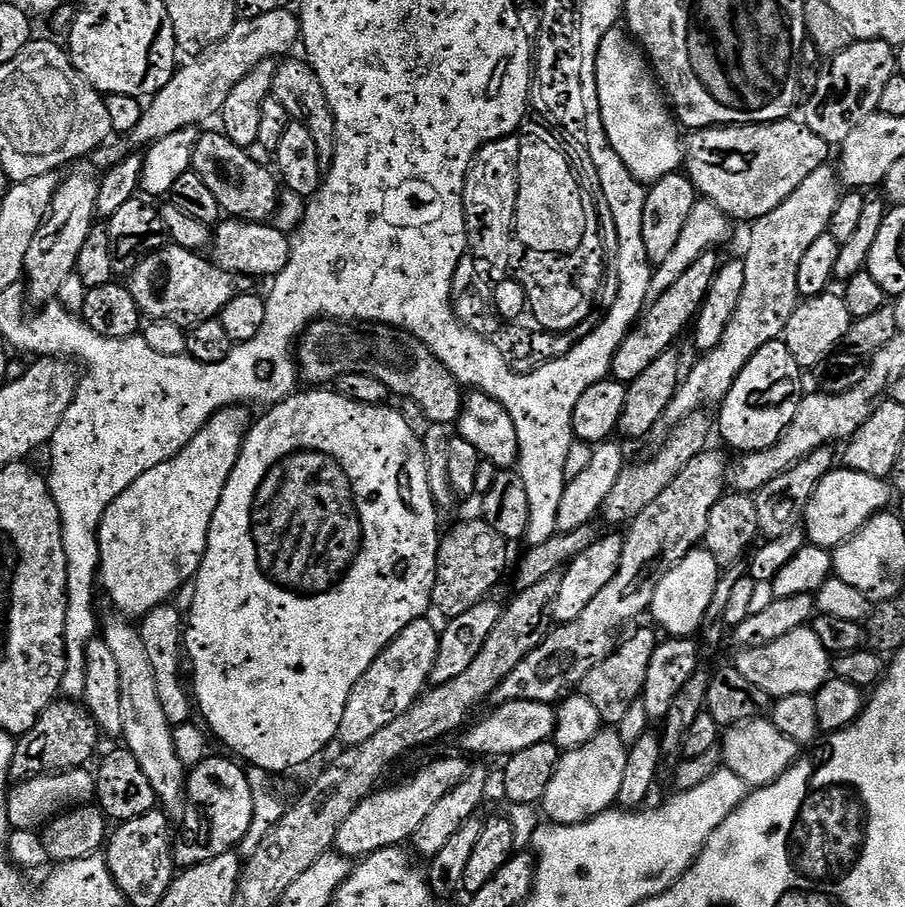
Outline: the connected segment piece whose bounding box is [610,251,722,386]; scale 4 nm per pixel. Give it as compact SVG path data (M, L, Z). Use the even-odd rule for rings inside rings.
M715 251L702 254L702 258L698 258L698 262L694 262L694 266L690 266L690 270L686 270L686 274L682 274L682 278L678 278L678 282L674 282L674 286L670 286L670 290L666 290L662 298L658 298L658 302L647 305L646 311L636 321L636 327L628 333L622 346L618 346L614 354L611 379L618 380L625 386L632 384L638 374L644 373L654 363L654 358L675 345L672 343L683 334L687 324L689 327L695 321L697 312L704 305L704 299L708 297L708 291L716 277L716 269L722 263L721 257L716 255Z

